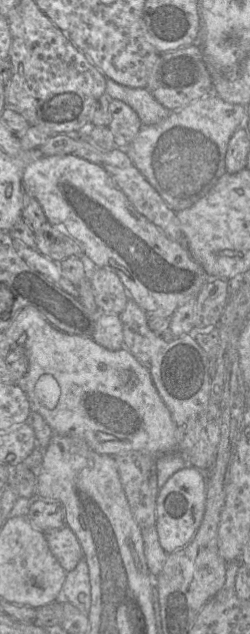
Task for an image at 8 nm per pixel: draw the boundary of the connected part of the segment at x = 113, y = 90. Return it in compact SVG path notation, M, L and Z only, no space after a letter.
M107 78L106 94L111 100L120 100L129 105L139 116L143 126L161 122L170 112L146 88L126 87Z

